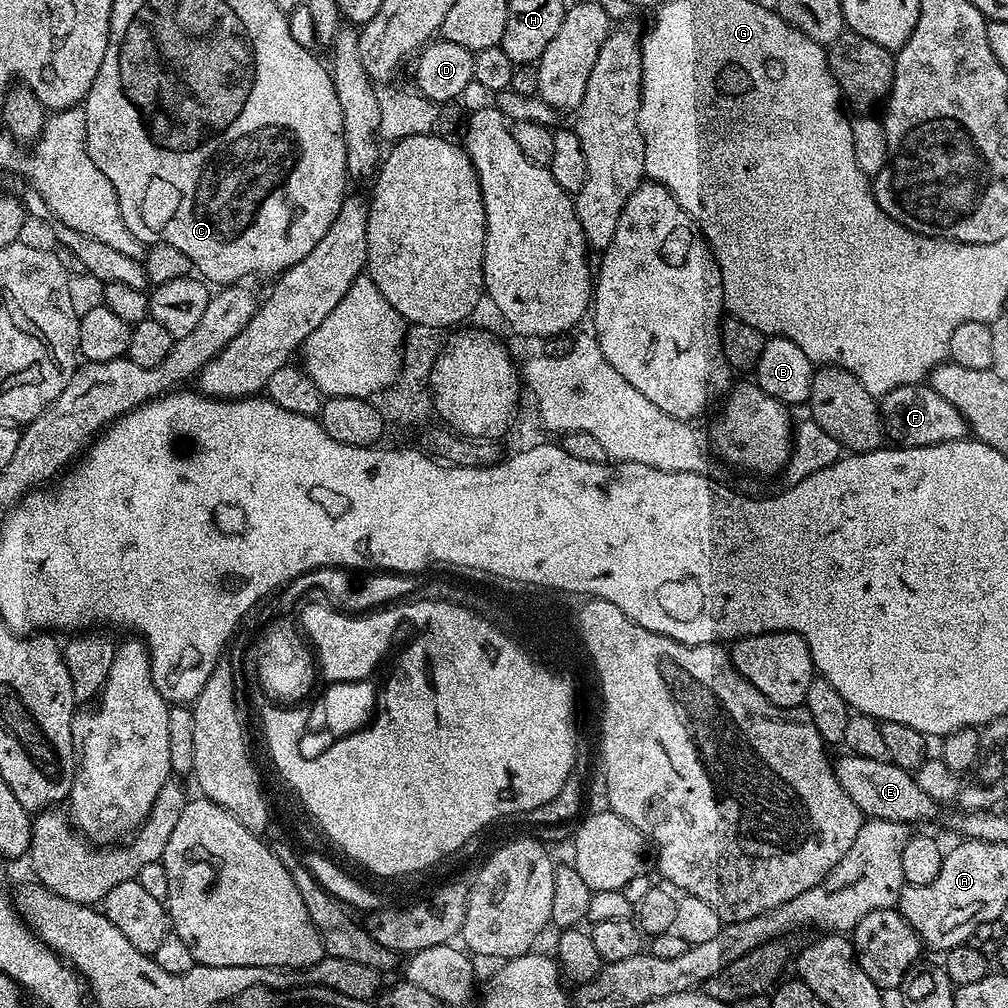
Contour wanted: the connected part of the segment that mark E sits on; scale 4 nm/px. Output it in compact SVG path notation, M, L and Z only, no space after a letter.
M843 755L835 757L834 760L838 786L846 790L850 802L854 802L854 806L858 806L858 810L865 817L886 822L902 822L909 826L914 826L918 820L935 818L938 801L922 791L922 786L918 786L911 771L900 768L889 759Z

